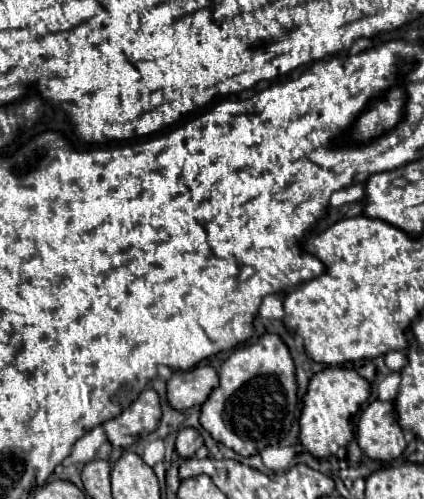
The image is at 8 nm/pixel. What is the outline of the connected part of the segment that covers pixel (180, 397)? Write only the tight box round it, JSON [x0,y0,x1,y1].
[167,365,217,411]

